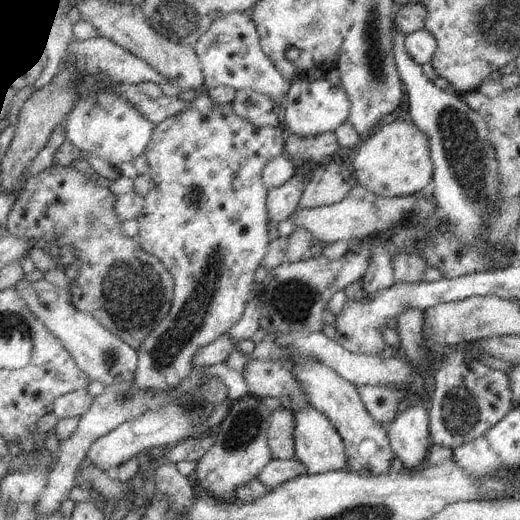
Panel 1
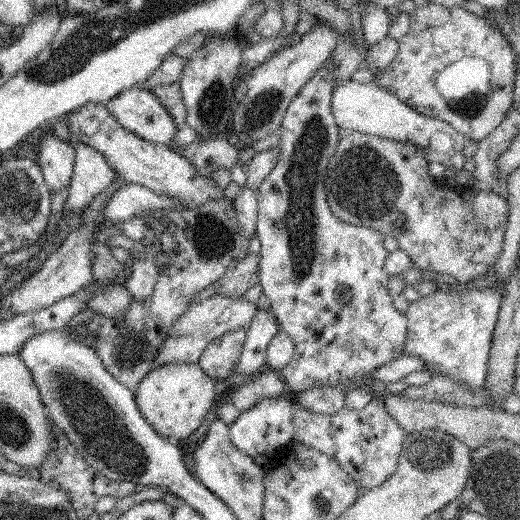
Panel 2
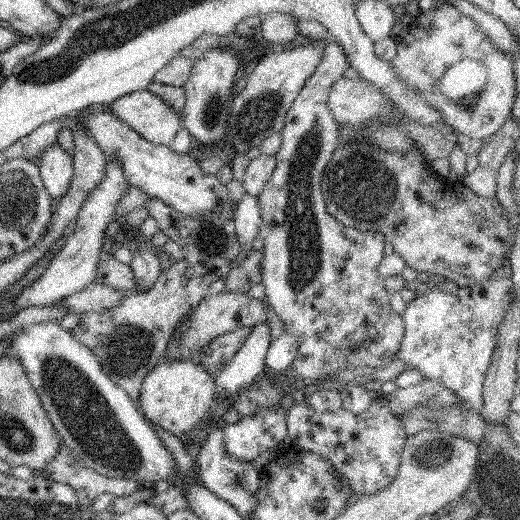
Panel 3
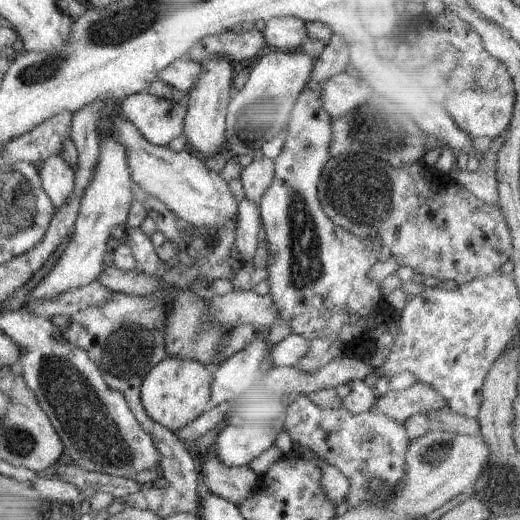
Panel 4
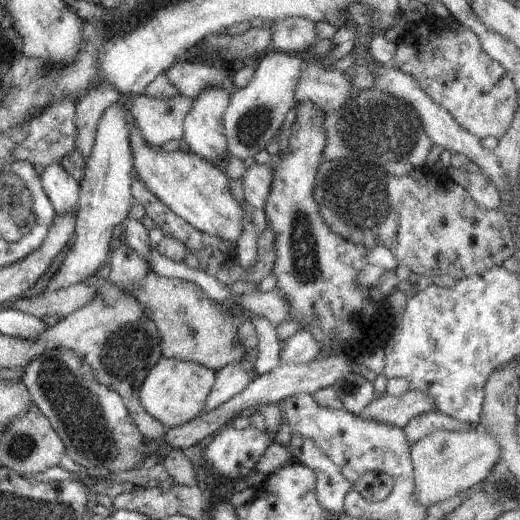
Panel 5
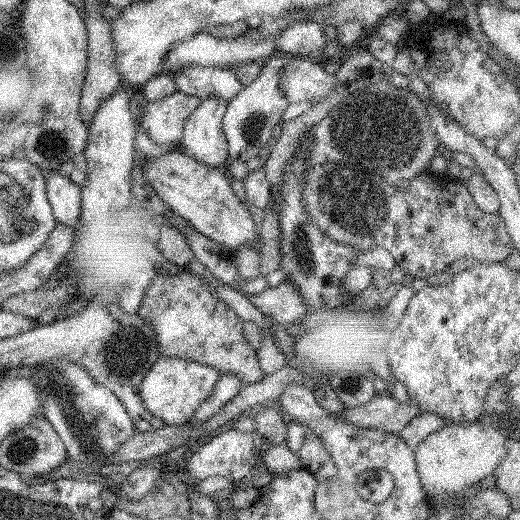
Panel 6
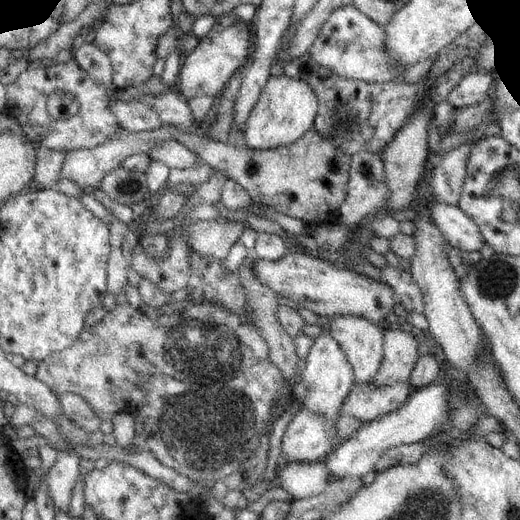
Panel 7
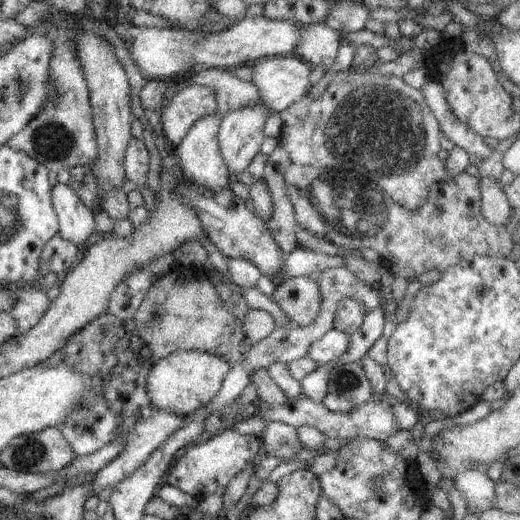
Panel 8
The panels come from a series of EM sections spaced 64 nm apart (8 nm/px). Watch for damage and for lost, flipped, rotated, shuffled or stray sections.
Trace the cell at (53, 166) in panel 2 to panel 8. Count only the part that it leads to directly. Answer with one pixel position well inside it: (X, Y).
(76, 225)

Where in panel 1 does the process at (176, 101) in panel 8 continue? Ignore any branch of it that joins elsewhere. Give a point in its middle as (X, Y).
(318, 445)

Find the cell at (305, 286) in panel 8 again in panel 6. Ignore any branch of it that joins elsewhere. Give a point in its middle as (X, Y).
(283, 303)

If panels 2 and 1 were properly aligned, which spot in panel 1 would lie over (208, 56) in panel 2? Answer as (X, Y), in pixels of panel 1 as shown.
(231, 468)

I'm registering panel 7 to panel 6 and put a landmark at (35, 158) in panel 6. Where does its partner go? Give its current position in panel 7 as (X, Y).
(507, 259)

